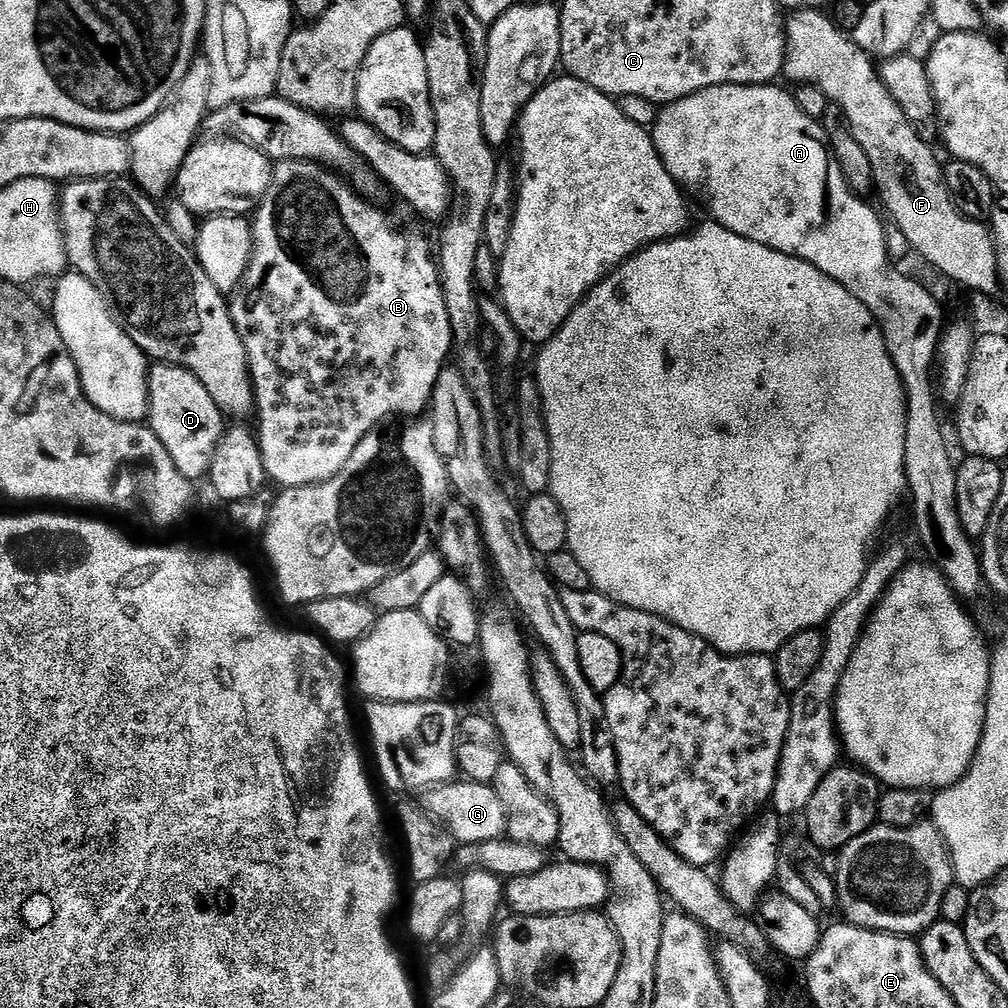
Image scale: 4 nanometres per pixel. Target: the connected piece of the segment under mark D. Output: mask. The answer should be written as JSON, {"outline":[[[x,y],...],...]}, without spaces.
{"outline":[[[156,362],[148,373],[148,399],[152,433],[166,446],[166,454],[174,458],[174,466],[182,470],[187,480],[200,482],[203,476],[205,479],[212,471],[212,459],[226,431],[226,417],[214,398],[210,398],[206,386],[202,386],[187,368]]]}

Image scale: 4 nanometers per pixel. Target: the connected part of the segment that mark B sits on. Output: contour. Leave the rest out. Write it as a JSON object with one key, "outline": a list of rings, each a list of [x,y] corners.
{"outline":[[[281,160],[272,169],[272,187],[259,201],[252,225],[252,260],[244,275],[244,284],[260,284],[251,292],[241,287],[231,297],[232,321],[248,351],[248,370],[252,374],[252,389],[256,392],[255,411],[260,412],[260,453],[264,459],[264,471],[269,481],[277,480],[281,489],[301,488],[307,484],[325,484],[335,478],[350,462],[358,442],[368,432],[377,431],[387,416],[416,416],[432,402],[432,391],[438,382],[438,374],[449,363],[452,352],[450,314],[446,314],[446,298],[440,285],[440,269],[437,261],[428,253],[424,240],[407,240],[400,232],[388,228],[388,224],[375,212],[373,205],[356,195],[337,173],[311,164],[308,160]]]}

